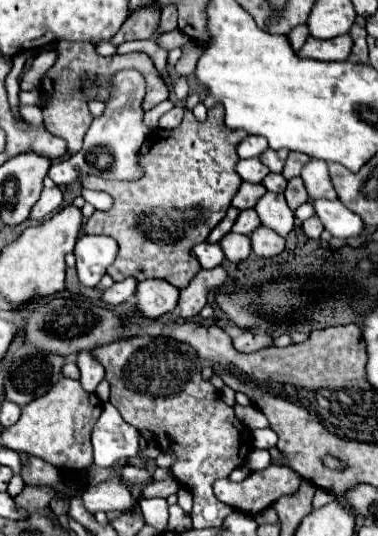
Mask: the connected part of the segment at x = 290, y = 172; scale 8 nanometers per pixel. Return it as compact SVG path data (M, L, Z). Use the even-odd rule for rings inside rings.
M290 151L288 159L286 159L286 163L284 163L282 177L284 177L286 181L292 179L292 177L298 177L300 171L302 171L302 167L304 167L308 161L310 161L308 155L302 155L302 153L298 153L298 151Z

